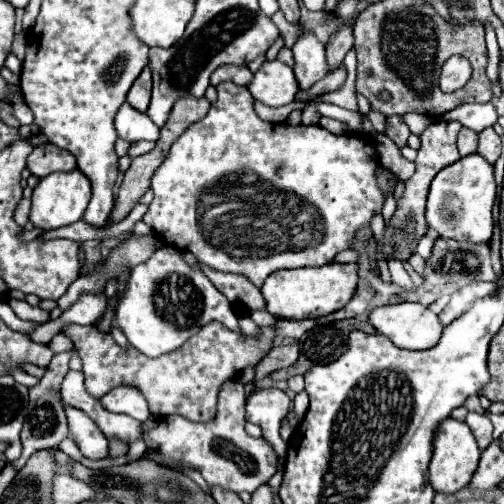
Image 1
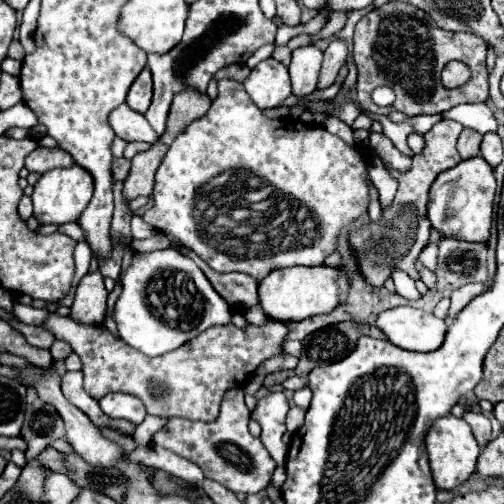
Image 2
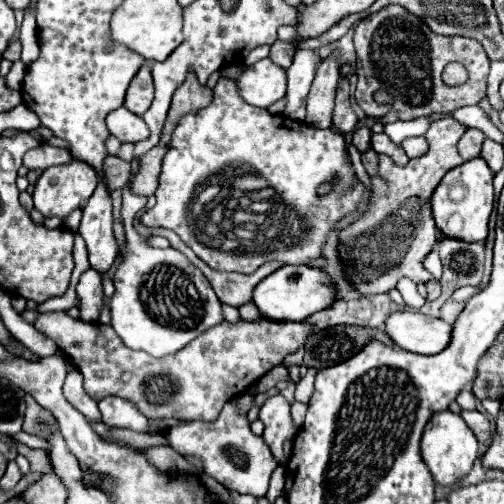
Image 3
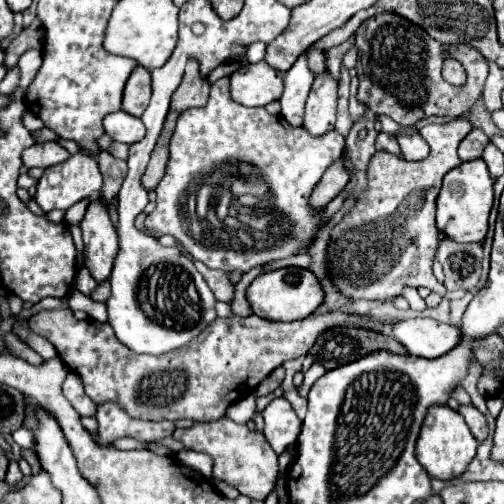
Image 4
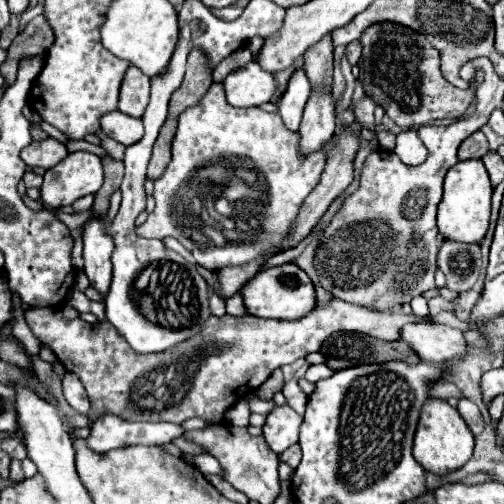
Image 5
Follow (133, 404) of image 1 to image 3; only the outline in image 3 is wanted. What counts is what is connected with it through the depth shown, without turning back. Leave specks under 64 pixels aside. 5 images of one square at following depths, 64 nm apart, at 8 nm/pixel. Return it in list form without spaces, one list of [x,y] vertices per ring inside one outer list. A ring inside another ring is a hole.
[[[120,398],[102,400],[98,402],[98,406],[102,412],[102,422],[108,428],[128,428],[128,430],[142,432],[142,434],[152,432],[150,422],[144,416],[140,416],[140,410],[132,408],[128,400],[120,400]]]

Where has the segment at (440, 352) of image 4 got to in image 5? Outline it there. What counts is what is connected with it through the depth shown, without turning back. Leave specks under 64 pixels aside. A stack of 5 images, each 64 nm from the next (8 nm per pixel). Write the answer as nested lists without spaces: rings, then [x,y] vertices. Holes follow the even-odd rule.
[[[410,324],[402,328],[402,340],[412,344],[416,354],[424,362],[440,364],[456,358],[464,358],[468,344],[462,336],[462,330],[456,330],[446,324]]]

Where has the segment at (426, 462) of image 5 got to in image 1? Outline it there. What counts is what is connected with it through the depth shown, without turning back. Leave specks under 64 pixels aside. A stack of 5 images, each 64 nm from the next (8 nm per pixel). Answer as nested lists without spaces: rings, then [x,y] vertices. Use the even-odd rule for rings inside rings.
[[[446,418],[436,428],[434,440],[432,440],[432,460],[430,460],[430,468],[428,468],[430,484],[434,486],[436,492],[444,492],[444,494],[452,494],[452,492],[468,486],[472,480],[472,474],[478,468],[478,458],[480,458],[480,448],[476,444],[468,424],[454,420],[454,418]]]

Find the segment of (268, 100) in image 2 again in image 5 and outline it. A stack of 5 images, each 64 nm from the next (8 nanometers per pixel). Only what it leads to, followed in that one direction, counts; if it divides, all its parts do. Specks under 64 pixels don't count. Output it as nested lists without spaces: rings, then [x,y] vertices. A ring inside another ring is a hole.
[[[248,62],[224,78],[224,92],[230,106],[248,108],[268,102],[276,92],[276,84],[270,72],[264,72],[256,62]]]

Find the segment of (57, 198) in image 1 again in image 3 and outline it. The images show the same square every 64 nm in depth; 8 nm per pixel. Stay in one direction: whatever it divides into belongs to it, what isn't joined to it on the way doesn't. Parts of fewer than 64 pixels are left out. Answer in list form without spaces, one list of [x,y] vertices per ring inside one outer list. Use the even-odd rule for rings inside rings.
[[[72,160],[68,164],[60,164],[60,166],[50,166],[48,170],[44,170],[44,174],[38,178],[36,182],[36,190],[34,190],[34,206],[44,214],[44,216],[60,216],[66,218],[72,210],[80,208],[84,202],[88,202],[88,198],[92,196],[92,192],[96,190],[100,182],[98,172],[80,160]]]

